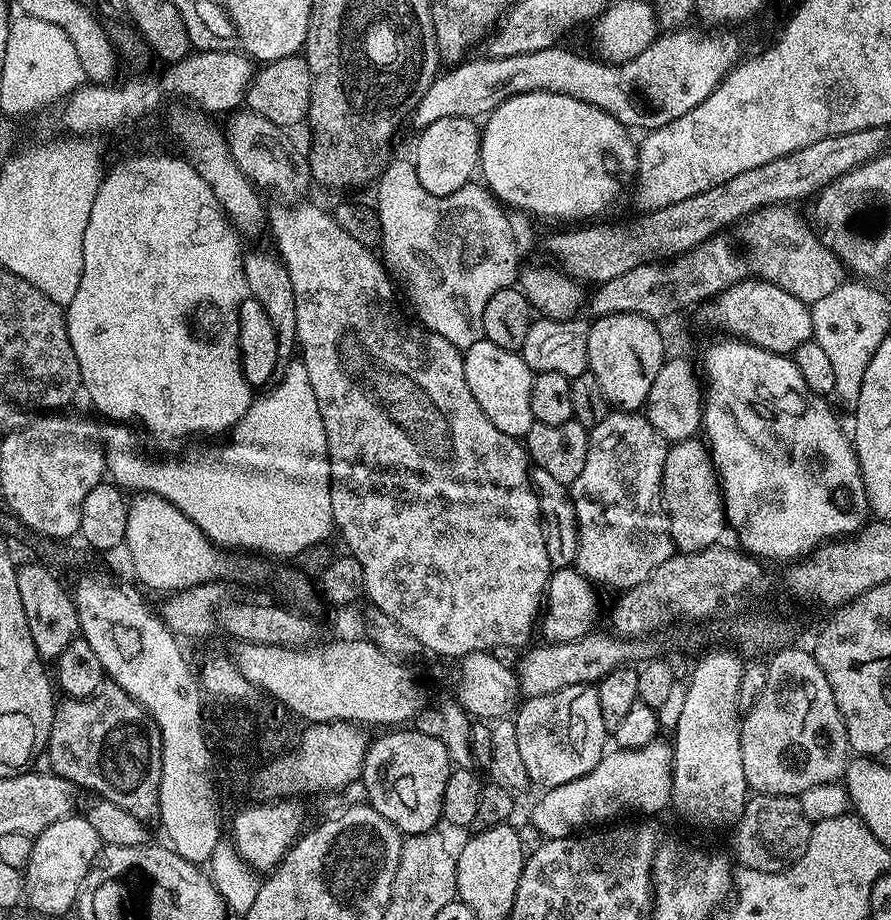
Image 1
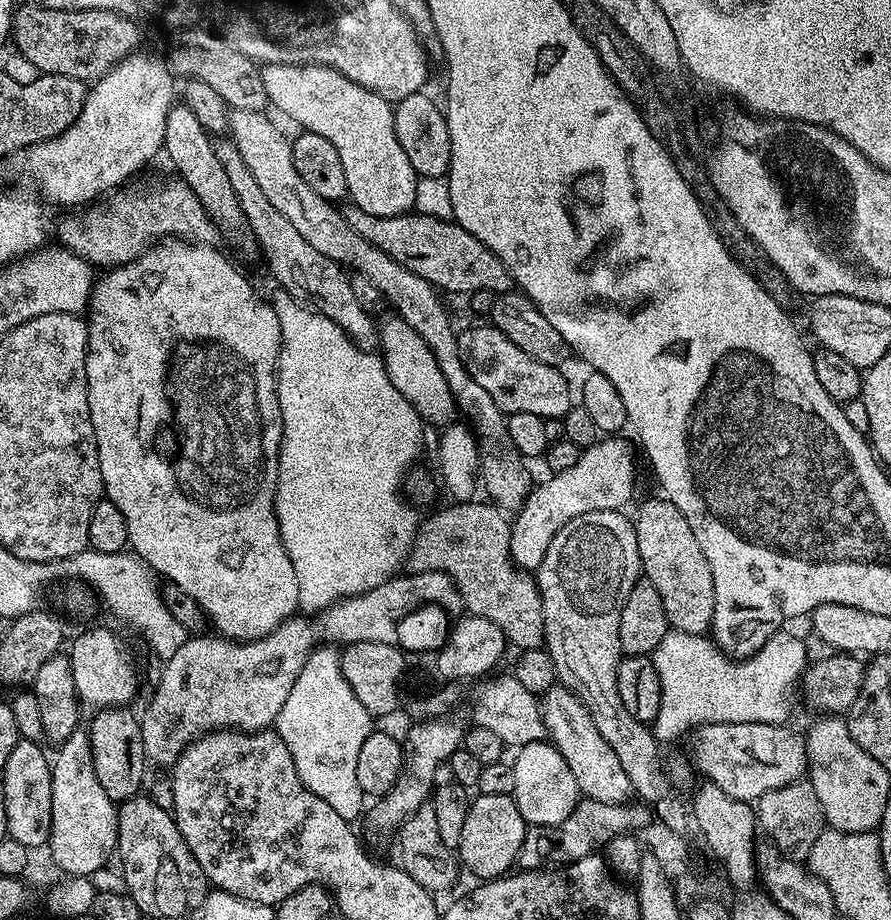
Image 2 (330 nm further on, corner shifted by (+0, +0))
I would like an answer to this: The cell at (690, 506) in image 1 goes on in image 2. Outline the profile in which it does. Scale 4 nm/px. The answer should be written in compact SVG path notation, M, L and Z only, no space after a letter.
M666 498L644 500L634 515L638 554L643 575L658 590L662 598L662 610L666 610L669 625L677 632L704 634L712 627L714 618L714 574L710 574L710 562L690 530L690 522Z

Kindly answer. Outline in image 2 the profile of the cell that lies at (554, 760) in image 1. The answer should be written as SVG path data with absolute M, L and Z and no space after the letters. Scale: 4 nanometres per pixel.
M547 739L523 744L515 755L516 760L511 761L514 770L512 796L524 823L529 826L533 824L554 826L565 820L575 810L582 796L580 788L574 782L574 774L570 766L566 766L566 758L562 758L556 745Z

